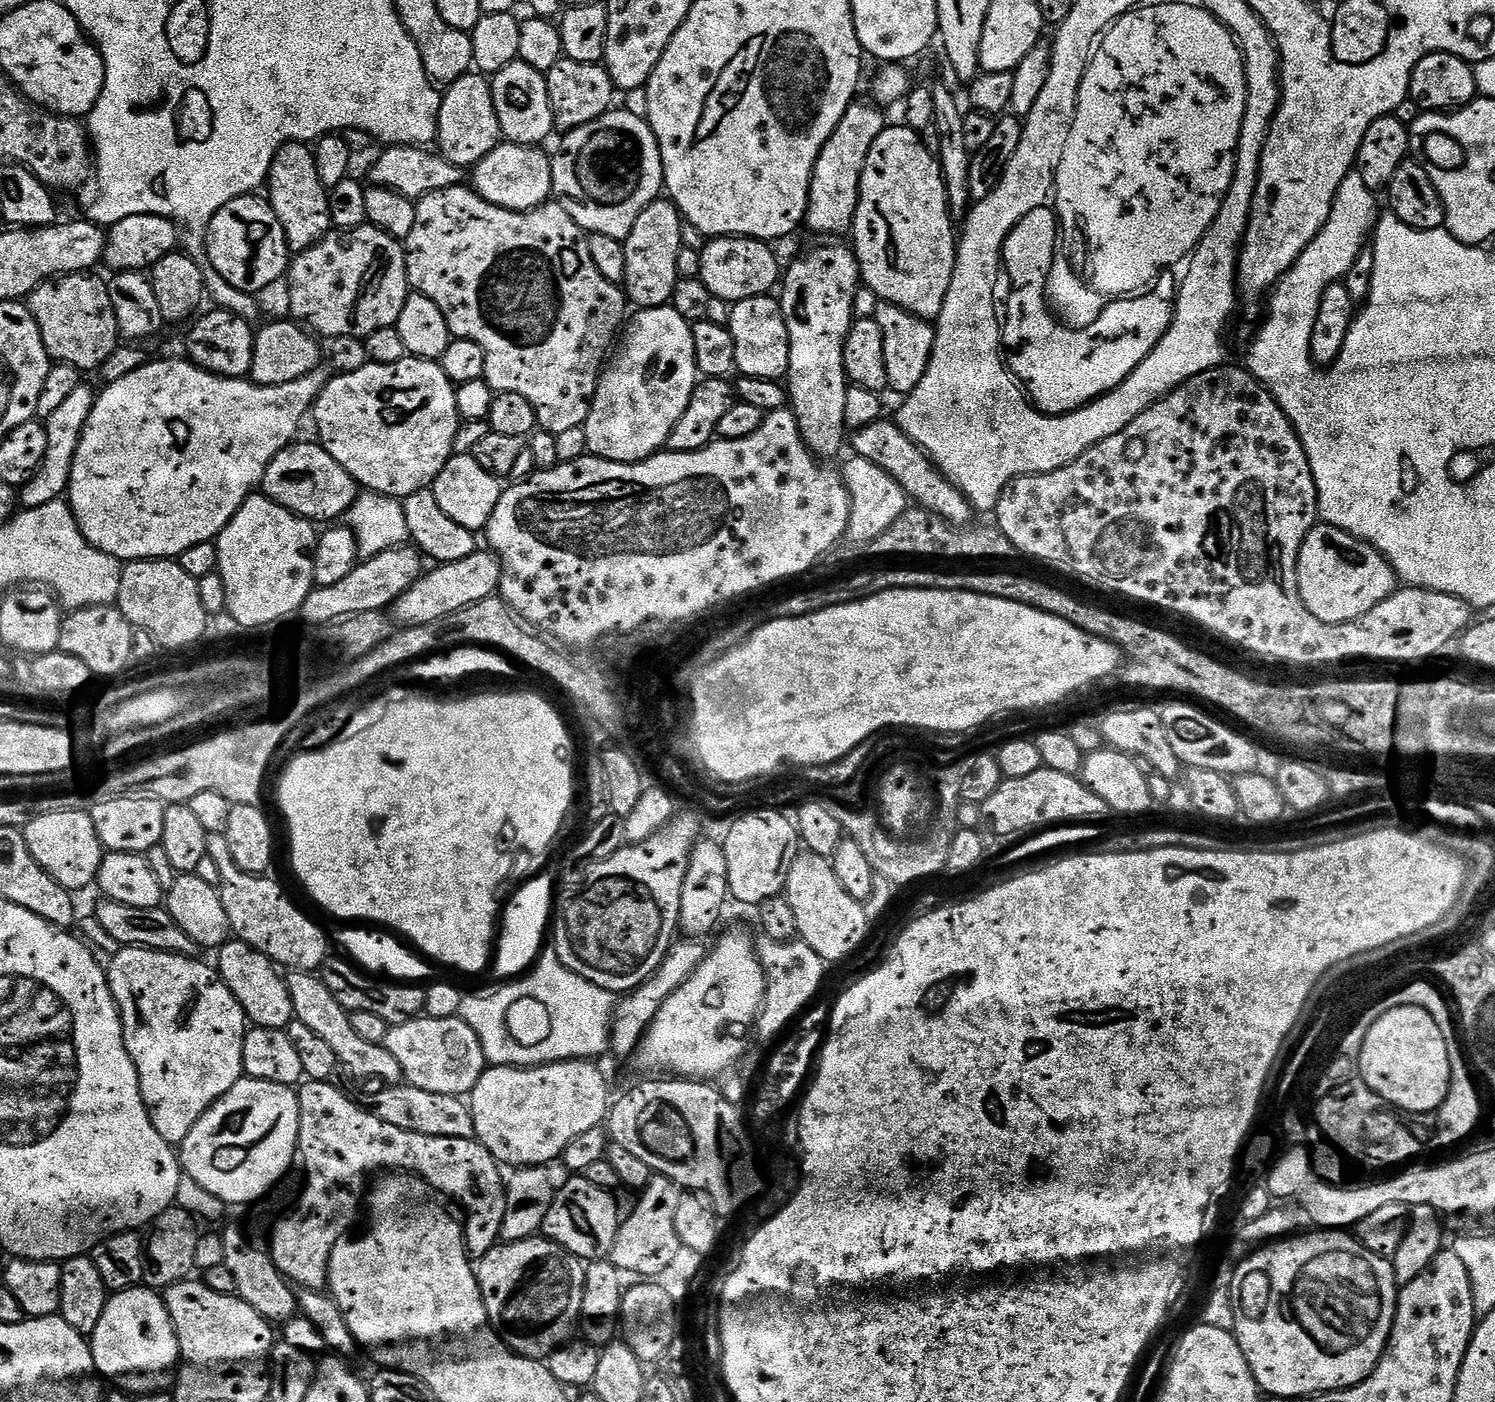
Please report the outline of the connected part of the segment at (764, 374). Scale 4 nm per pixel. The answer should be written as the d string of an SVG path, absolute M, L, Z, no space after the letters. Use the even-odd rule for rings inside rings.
M775 295L755 296L732 304L732 313L727 328L734 338L736 372L741 377L766 378L783 381L788 374L790 342L786 330L786 318Z

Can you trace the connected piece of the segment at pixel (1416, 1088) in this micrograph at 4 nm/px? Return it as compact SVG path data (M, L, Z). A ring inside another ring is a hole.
M1402 1006L1382 1014L1366 1034L1366 1042L1360 1051L1358 1072L1365 1084L1370 1086L1393 1109L1401 1108L1401 1113L1417 1114L1434 1112L1448 1096L1451 1088L1451 1062L1447 1053L1445 1038L1442 1031L1426 1010L1414 1006Z

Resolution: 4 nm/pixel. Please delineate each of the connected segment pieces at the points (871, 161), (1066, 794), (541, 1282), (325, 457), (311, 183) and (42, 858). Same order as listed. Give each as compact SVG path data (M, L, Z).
M885 126L866 154L850 240L860 263L863 287L869 288L877 301L902 306L902 310L934 322L942 314L946 290L954 278L958 228L948 209L939 159L926 150L921 133L899 127Z
M1042 767L1034 770L1034 774L1026 774L1026 778L1002 781L998 790L990 794L988 801L980 805L980 828L985 833L993 832L996 836L1019 837L1029 830L1044 830L1065 822L1084 822L1080 820L1094 815L1096 811L1101 811L1101 808L1098 794L1087 788L1080 776L1058 774L1058 770Z
M537 1234L530 1240L497 1243L474 1267L488 1323L507 1348L543 1361L573 1335L572 1327L577 1327L582 1310L585 1261Z
M293 442L282 449L272 459L270 466L266 466L266 474L262 481L263 495L268 496L278 506L290 510L294 515L301 516L304 520L321 522L336 522L345 515L358 495L356 479L324 449L323 444L300 444Z
M298 140L283 144L278 154L274 154L274 162L268 171L266 199L278 222L282 222L289 253L299 254L310 250L323 236L333 231L328 194L329 189L325 188L322 178L318 178L315 151Z
M88 812L42 814L22 831L26 846L30 846L30 854L34 854L34 862L38 862L38 866L42 866L42 870L46 870L46 874L58 882L58 886L79 894L83 888L91 889L95 885L106 849L98 838L98 830L94 830L94 822Z

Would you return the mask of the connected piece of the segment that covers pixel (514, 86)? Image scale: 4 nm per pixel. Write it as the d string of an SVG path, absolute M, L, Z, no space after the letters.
M518 58L491 77L494 110L498 114L501 137L510 144L540 146L548 135L553 135L552 107L548 93L548 77L545 73L534 70Z

